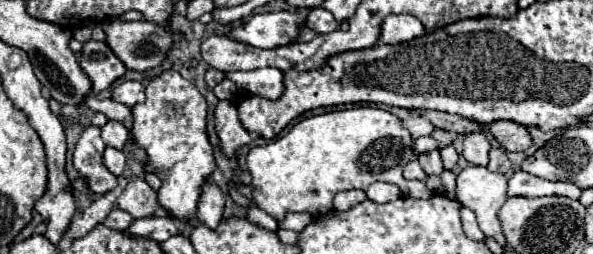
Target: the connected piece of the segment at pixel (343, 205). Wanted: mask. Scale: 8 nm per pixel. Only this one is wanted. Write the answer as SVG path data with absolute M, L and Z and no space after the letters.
M341 191L333 199L333 207L337 211L349 211L351 207L355 207L357 203L361 203L365 199L367 199L367 195L363 191Z

